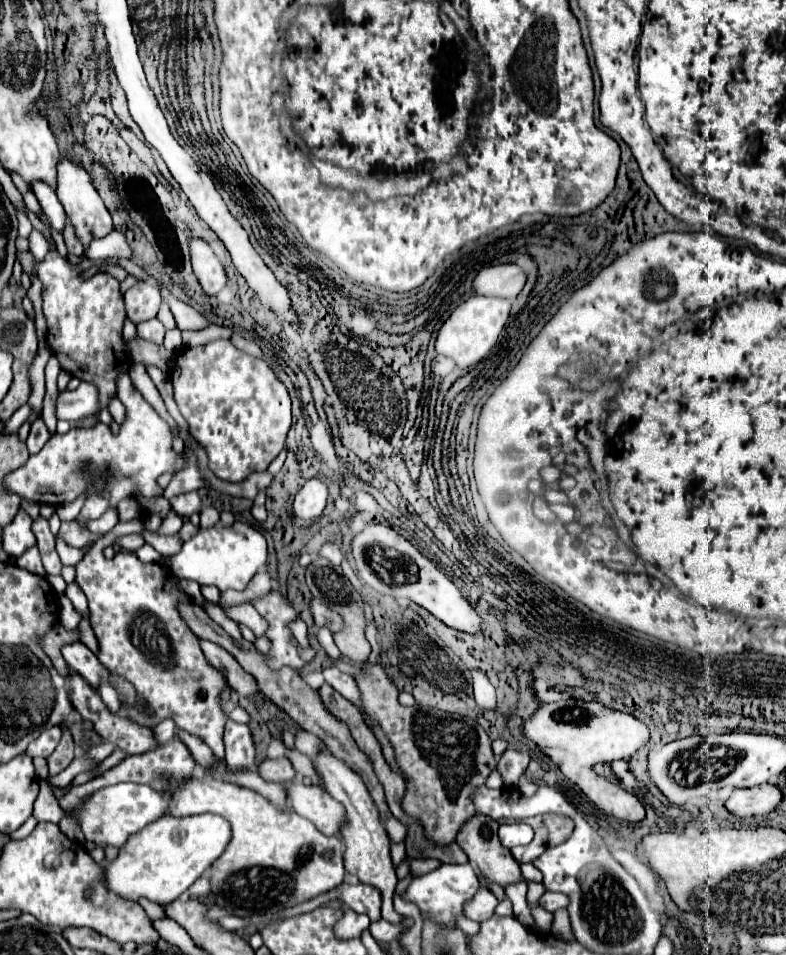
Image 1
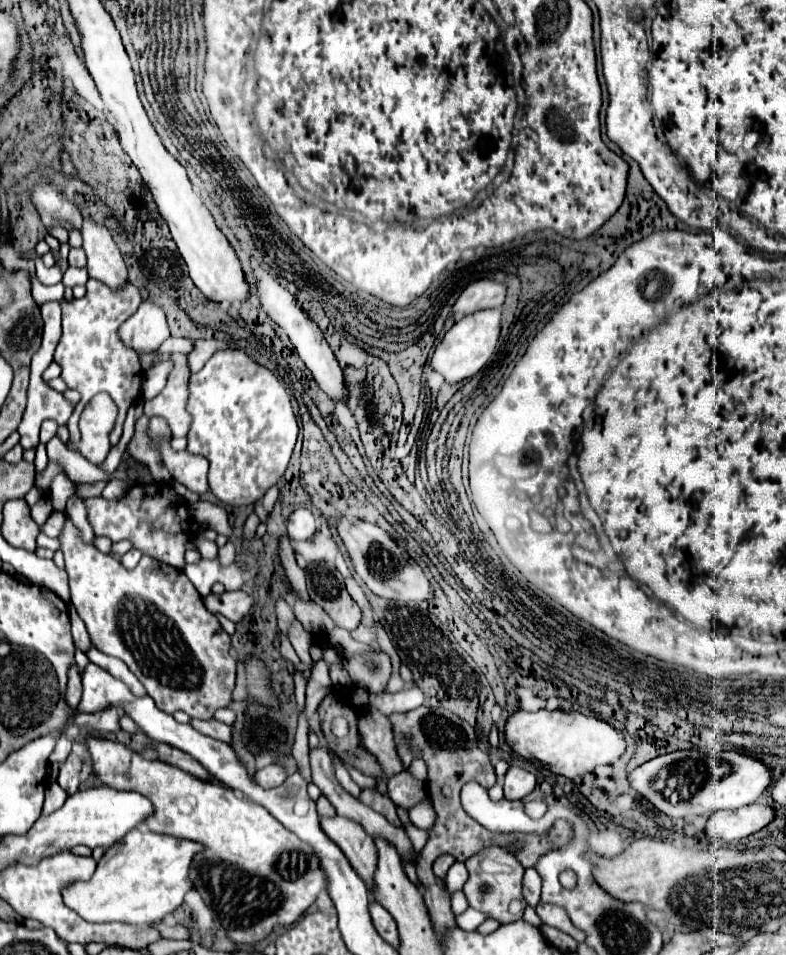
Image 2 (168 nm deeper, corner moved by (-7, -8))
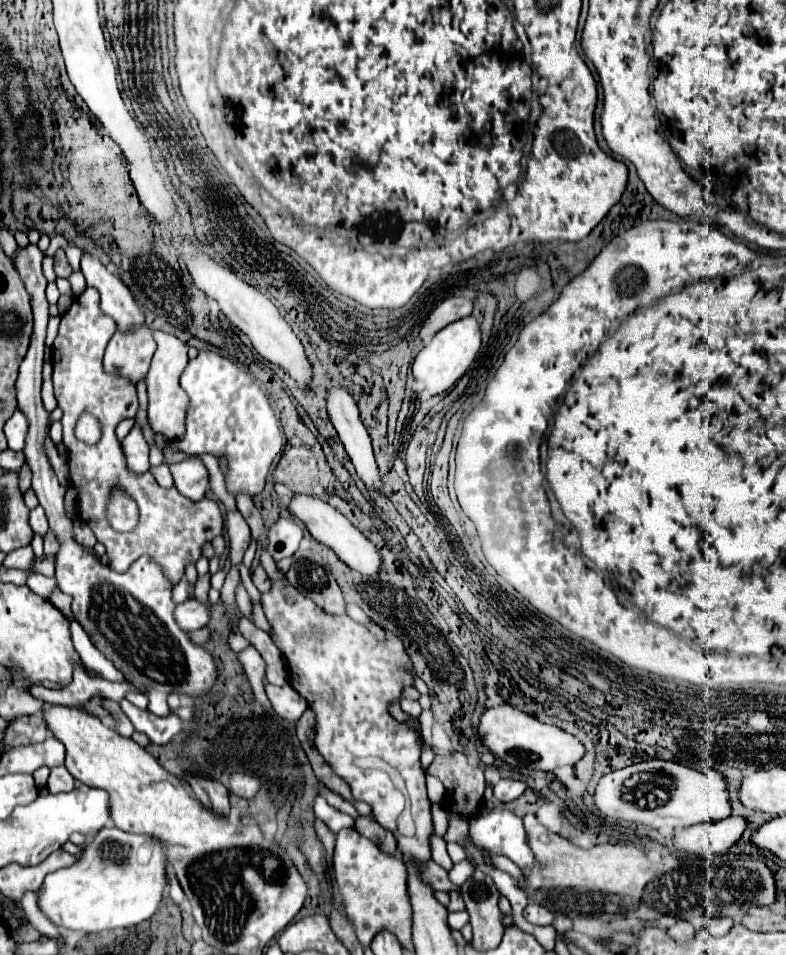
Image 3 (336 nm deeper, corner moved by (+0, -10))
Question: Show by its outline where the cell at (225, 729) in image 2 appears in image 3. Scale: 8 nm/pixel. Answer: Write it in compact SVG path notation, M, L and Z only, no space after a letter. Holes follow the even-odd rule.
M122 699L120 701L122 711L126 713L126 717L132 721L136 731L142 731L150 737L152 743L164 745L168 743L174 735L178 735L180 731L184 731L184 721L178 715L166 715L166 717L158 717L152 715L148 709L142 711L136 705L132 705L130 701Z

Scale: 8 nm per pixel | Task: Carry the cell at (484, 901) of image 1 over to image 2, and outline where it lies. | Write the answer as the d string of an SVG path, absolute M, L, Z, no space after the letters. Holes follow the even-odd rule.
M467 907L467 911L463 911L461 915L455 917L455 923L465 931L475 931L485 919L487 919L485 913L479 913L473 907Z

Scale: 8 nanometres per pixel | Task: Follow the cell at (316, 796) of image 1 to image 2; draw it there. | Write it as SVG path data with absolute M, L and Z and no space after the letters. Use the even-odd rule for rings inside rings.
M339 815L333 819L321 819L321 827L341 847L357 875L371 887L377 869L377 849L373 839L363 833L359 823Z

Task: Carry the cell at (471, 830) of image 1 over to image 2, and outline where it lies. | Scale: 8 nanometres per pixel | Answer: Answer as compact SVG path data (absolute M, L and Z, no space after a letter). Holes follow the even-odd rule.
M489 847L489 849L473 855L471 859L467 859L465 865L469 869L469 879L463 887L463 891L473 909L479 909L481 913L499 921L501 925L519 921L523 917L523 909L527 907L523 895L521 895L523 867L511 853L507 853L501 847Z

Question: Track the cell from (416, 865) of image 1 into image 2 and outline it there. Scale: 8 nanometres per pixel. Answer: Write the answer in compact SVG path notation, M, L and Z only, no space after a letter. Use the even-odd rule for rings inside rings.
M441 855L435 863L433 863L433 873L435 873L435 877L441 877L441 879L445 879L445 875L447 875L447 871L449 871L449 867L455 863L455 857L453 855Z

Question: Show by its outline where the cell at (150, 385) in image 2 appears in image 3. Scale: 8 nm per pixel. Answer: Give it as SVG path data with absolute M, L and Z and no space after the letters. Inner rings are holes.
M134 423L130 433L126 435L126 439L122 441L122 449L124 449L128 471L132 471L134 475L142 475L142 473L150 471L150 463L148 463L150 447L148 447L148 441L144 439L142 427L138 423Z

